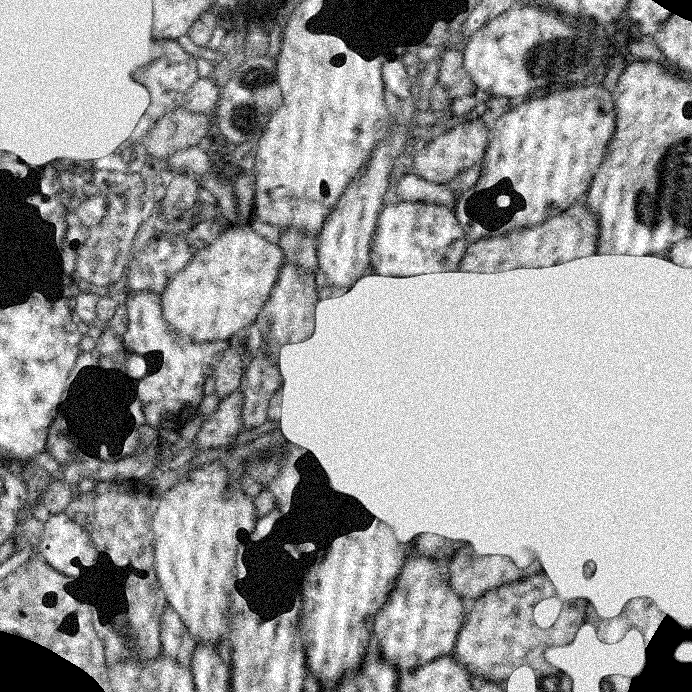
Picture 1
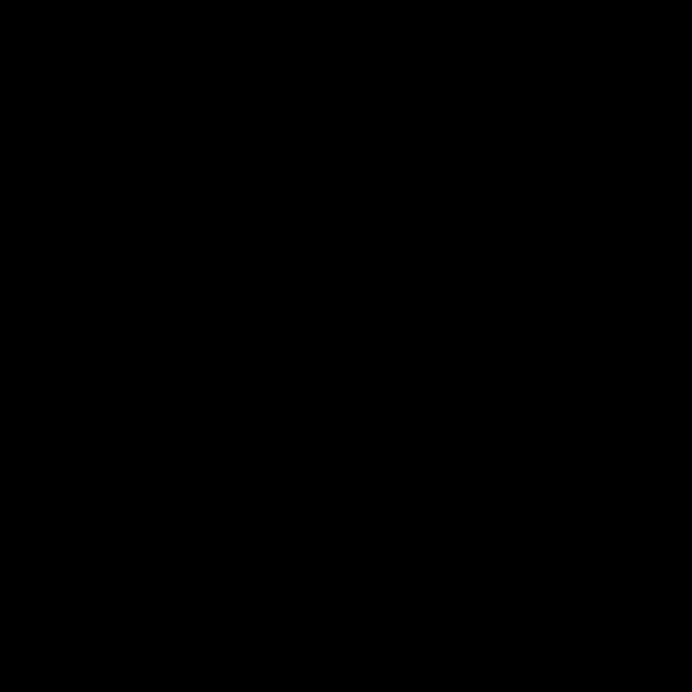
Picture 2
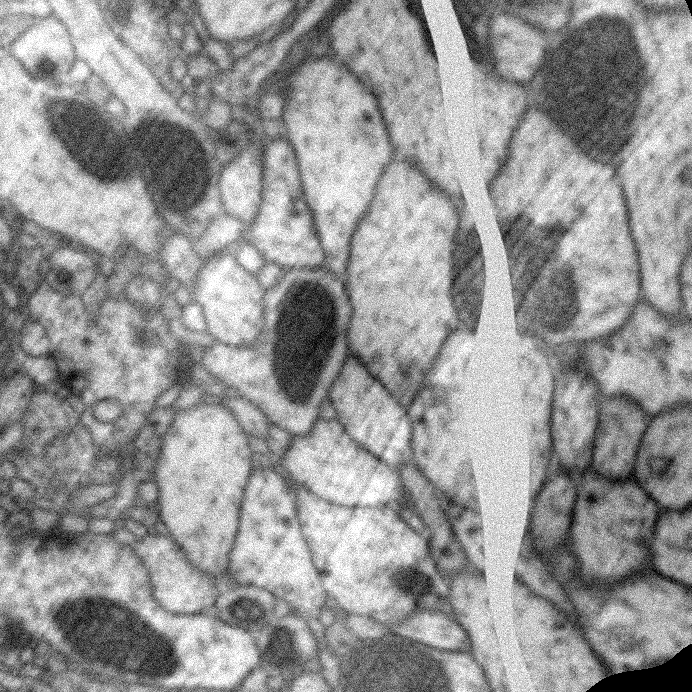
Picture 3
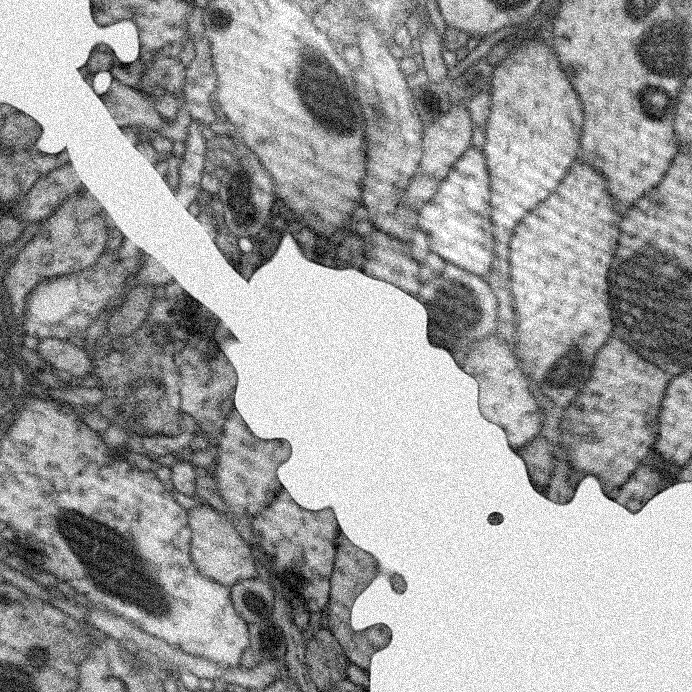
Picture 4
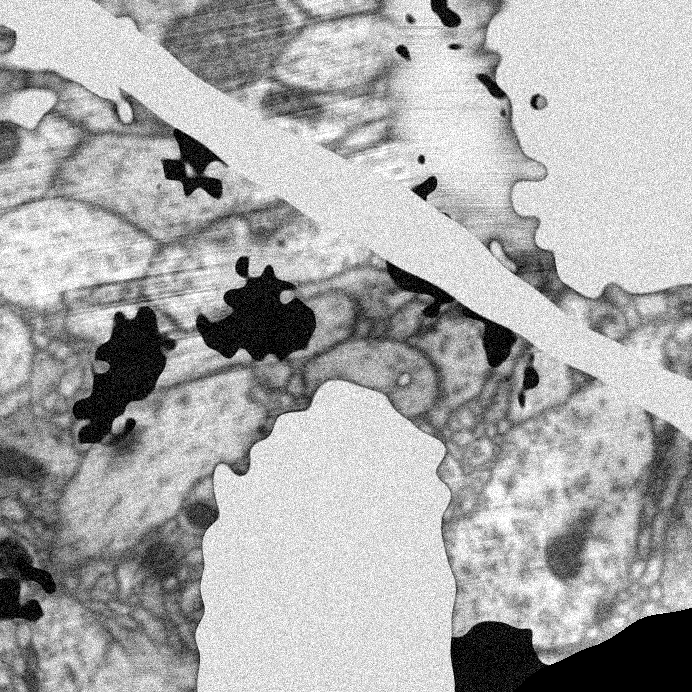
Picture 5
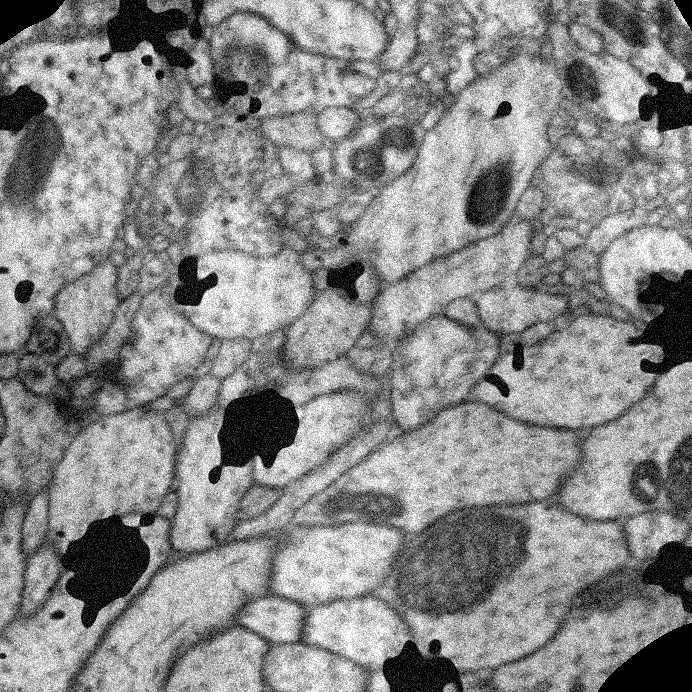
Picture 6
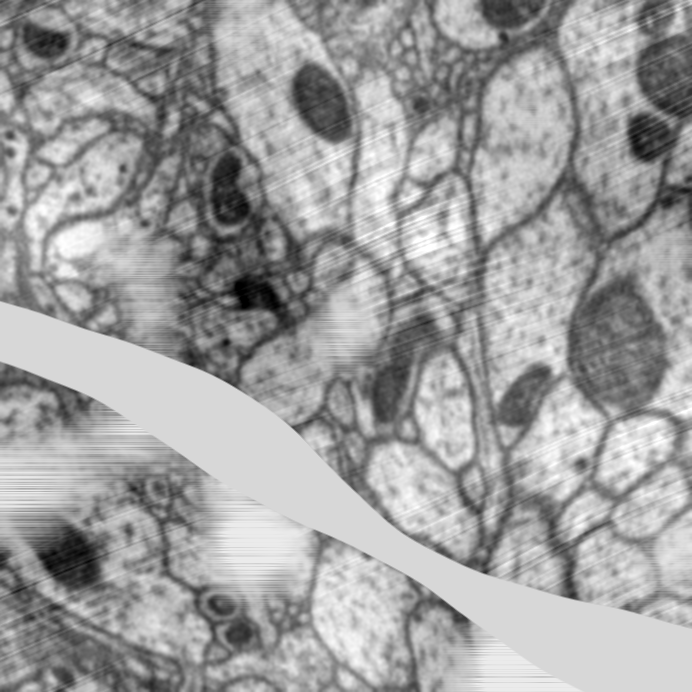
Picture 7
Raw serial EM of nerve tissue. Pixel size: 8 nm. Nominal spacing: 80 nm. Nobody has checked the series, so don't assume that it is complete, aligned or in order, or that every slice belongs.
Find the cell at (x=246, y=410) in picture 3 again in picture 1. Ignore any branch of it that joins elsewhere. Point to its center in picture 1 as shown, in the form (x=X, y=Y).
(x=228, y=375)

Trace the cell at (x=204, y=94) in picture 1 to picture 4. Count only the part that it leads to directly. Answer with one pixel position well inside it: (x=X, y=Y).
(x=158, y=269)

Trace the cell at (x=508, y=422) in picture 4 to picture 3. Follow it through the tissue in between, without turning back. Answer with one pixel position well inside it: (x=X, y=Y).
(x=371, y=418)

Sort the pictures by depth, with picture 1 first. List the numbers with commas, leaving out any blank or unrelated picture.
1, 5, 6, 7, 4, 3

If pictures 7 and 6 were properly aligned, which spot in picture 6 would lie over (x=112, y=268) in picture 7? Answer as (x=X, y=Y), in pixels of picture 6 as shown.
(x=252, y=87)

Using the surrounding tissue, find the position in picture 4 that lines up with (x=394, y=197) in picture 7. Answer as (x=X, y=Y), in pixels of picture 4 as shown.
(x=412, y=190)

